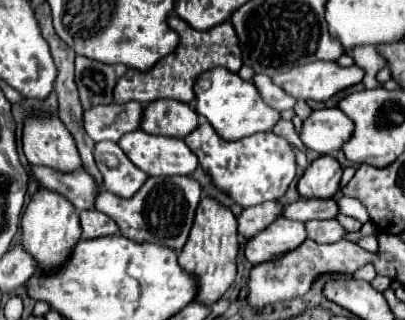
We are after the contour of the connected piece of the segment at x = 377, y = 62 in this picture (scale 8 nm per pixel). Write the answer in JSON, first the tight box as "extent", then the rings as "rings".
{"extent":[348,48,386,88],"rings":[[[358,48],[358,52],[348,52],[356,64],[364,70],[364,78],[362,84],[366,88],[378,88],[378,80],[376,80],[376,72],[380,68],[386,66],[386,58],[376,50],[376,48]]]}

